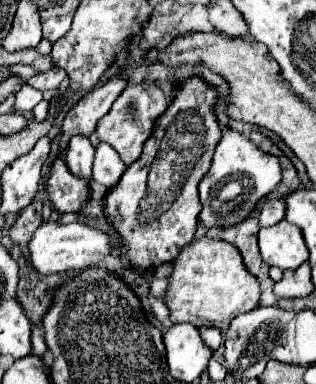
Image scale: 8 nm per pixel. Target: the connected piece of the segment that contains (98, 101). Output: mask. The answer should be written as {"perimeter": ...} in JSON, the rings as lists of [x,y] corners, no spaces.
{"perimeter":[[[117,73],[103,85],[95,87],[87,95],[79,99],[77,105],[73,105],[61,125],[61,139],[59,139],[59,155],[67,149],[73,135],[89,137],[97,129],[97,121],[109,113],[113,101],[121,95],[121,91],[127,87],[127,77]]]}

